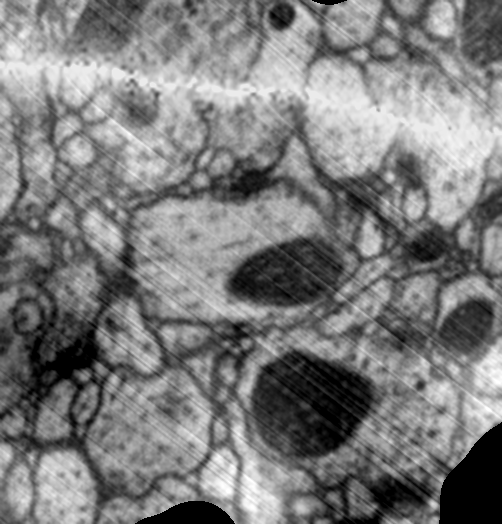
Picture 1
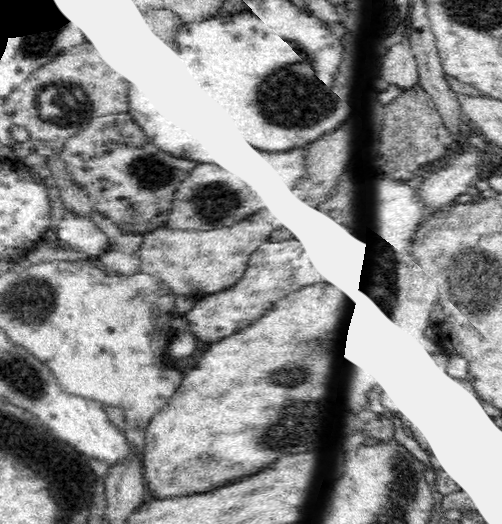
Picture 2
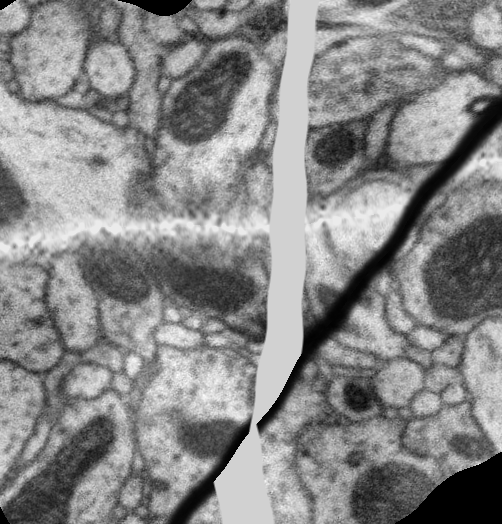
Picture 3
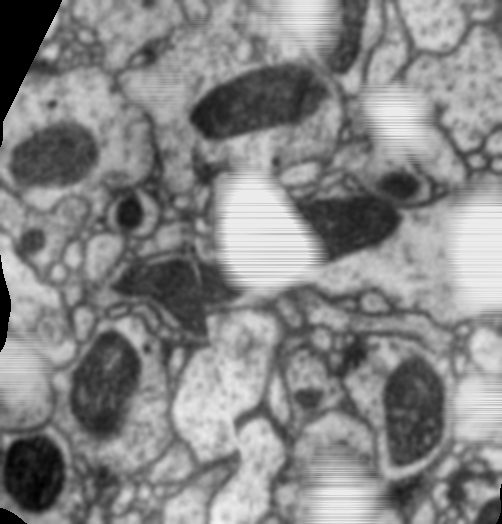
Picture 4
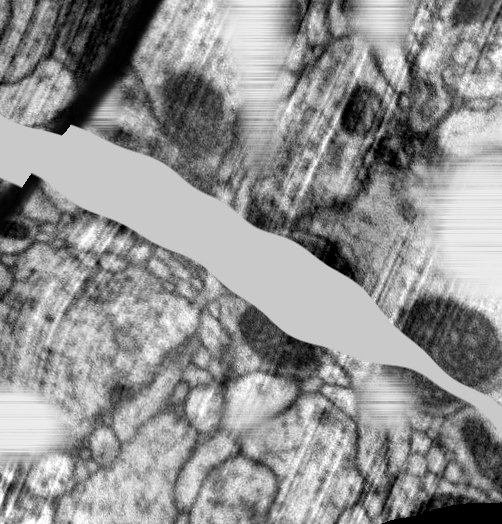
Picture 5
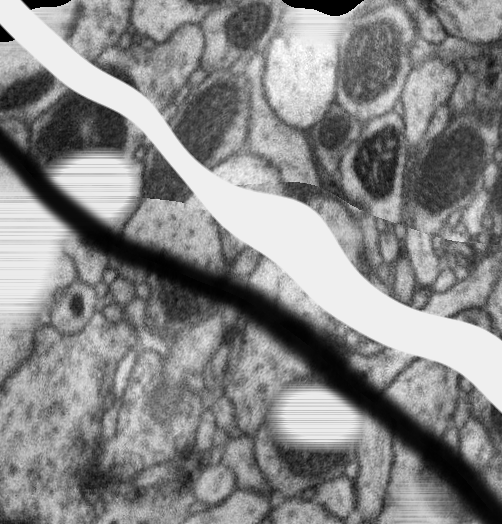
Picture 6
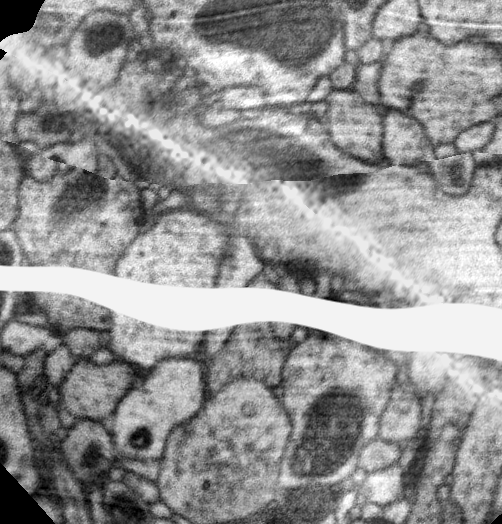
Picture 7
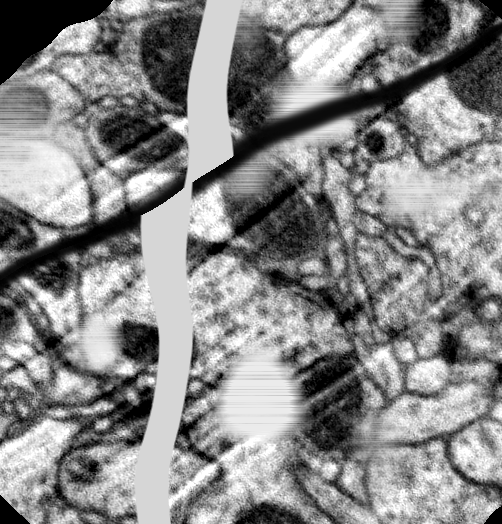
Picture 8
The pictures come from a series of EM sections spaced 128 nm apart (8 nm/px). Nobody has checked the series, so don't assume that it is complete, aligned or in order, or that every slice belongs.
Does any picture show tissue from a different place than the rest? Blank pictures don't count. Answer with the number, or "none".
2

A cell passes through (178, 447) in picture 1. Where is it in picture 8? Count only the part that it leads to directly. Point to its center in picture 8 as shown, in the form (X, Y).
(416, 494)

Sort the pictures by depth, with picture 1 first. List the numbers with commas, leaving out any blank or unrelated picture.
1, 7, 4, 3, 5, 8, 6

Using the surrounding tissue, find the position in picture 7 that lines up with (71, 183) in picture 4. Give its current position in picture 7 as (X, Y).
(61, 5)

